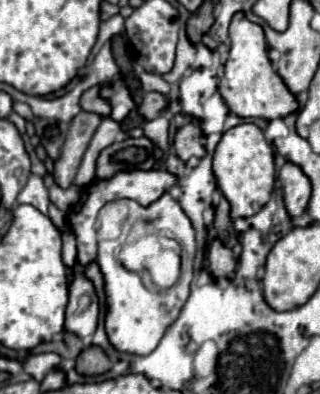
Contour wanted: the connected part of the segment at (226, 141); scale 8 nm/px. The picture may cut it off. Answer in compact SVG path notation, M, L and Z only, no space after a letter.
M254 123L236 125L222 135L214 153L214 177L218 189L230 203L232 219L250 217L268 203L276 179L274 151L270 143L264 139L264 133Z

